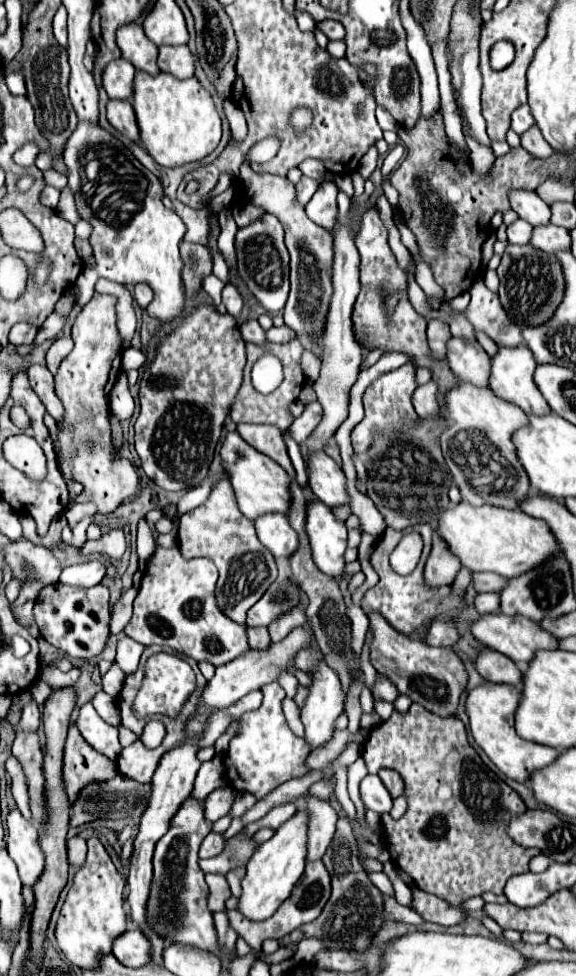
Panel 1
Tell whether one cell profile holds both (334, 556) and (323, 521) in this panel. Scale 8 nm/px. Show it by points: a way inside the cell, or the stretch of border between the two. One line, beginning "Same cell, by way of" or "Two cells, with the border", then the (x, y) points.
Same cell, by way of (328, 538)

